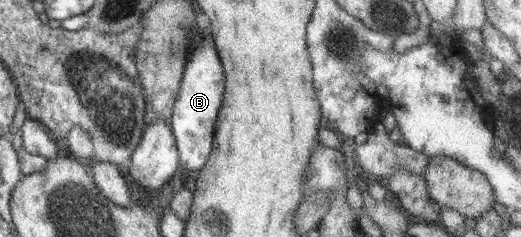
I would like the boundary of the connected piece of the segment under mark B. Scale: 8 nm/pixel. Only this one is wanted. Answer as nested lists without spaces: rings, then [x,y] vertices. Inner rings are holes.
[[[201,38],[190,52],[190,62],[182,78],[178,99],[174,102],[171,128],[177,138],[181,163],[187,170],[199,170],[205,166],[210,153],[214,151],[214,136],[218,115],[221,114],[225,88],[224,70],[217,46],[212,38]]]

